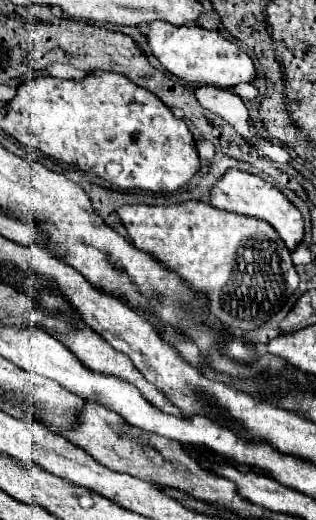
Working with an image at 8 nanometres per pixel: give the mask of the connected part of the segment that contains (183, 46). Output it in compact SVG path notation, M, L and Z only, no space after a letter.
M156 21L148 25L148 47L152 55L164 65L168 73L172 73L178 79L190 81L190 83L206 83L206 85L220 85L220 87L234 87L238 83L252 83L256 77L256 69L252 59L240 51L234 43L220 37L214 31L206 31L198 25L170 25L164 21Z

